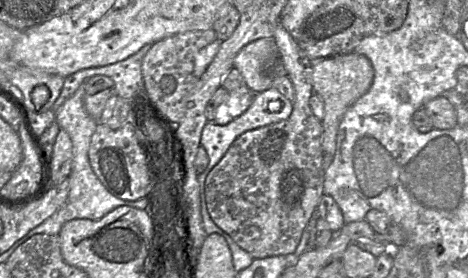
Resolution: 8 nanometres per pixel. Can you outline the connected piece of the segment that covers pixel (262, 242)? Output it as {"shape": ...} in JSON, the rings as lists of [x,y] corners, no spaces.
{"shape":[[[280,23],[277,25],[273,40],[277,47],[279,61],[294,86],[292,113],[286,120],[247,131],[237,137],[206,177],[204,189],[207,211],[213,222],[254,259],[293,254],[310,217],[324,195],[323,125],[322,121],[314,115],[309,104],[314,94],[313,62]]]}

